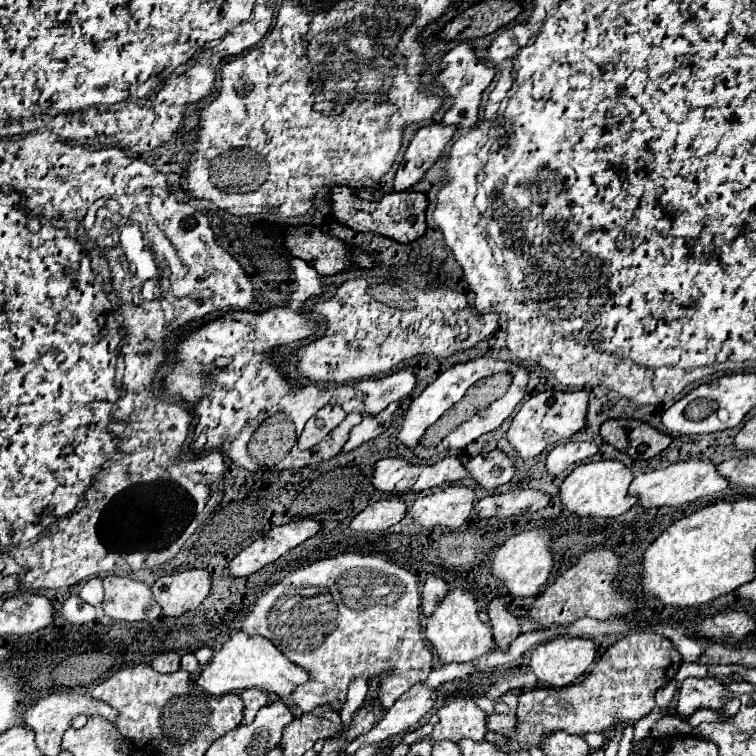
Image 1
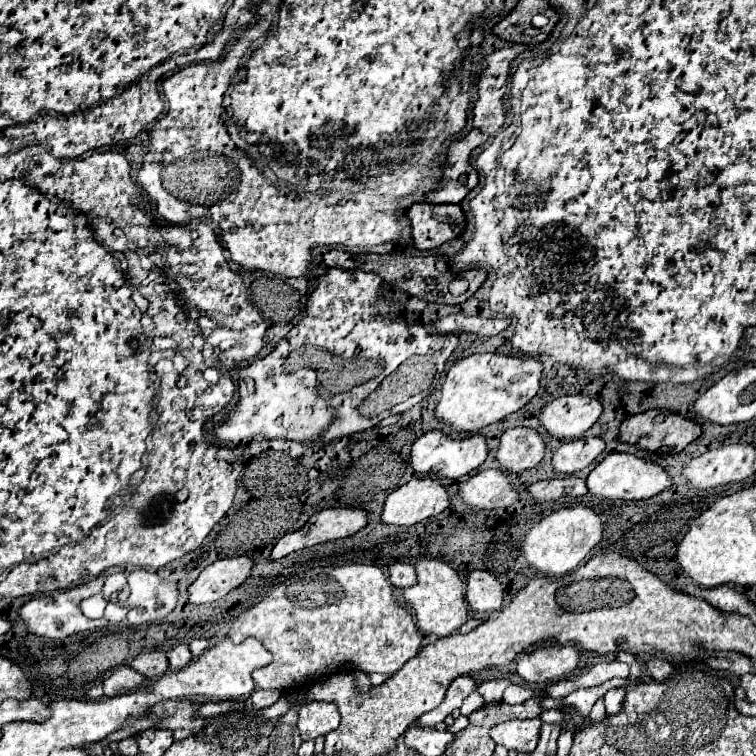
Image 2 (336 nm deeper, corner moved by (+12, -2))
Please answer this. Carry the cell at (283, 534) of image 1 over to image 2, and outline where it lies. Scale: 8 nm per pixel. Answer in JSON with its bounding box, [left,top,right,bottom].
[270,508,368,560]

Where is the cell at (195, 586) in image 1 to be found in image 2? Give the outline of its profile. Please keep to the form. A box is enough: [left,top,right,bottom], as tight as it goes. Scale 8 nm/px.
[188,554,254,604]

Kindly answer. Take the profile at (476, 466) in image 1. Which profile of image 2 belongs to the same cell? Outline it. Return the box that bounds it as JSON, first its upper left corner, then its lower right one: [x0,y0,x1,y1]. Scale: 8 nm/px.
[496,428,546,472]

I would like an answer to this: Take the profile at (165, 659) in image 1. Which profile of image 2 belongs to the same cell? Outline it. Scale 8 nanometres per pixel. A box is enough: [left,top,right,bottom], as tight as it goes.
[130,650,168,678]

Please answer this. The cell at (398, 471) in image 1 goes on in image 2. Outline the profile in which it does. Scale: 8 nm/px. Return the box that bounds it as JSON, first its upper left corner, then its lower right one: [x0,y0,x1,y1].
[412,430,488,480]

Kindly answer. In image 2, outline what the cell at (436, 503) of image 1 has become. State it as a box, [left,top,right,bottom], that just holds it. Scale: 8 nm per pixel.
[460,470,518,510]

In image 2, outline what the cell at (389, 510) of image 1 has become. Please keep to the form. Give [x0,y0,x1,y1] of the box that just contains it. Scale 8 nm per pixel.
[382,478,450,526]

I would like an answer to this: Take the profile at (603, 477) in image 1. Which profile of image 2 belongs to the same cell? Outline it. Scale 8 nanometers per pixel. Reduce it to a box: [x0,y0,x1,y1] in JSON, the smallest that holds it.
[588,454,672,500]

